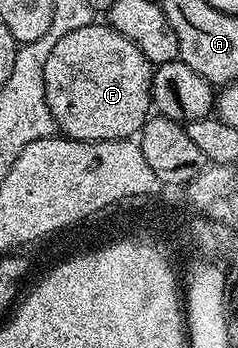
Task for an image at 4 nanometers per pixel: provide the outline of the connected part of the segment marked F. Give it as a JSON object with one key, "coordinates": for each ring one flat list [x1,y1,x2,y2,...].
{"coordinates":[[92,24,85,28,77,28,77,32,69,32,69,36,61,36,61,41,54,46,49,60,45,60,45,100,49,104,49,112,53,112,56,127,66,137,76,138,79,142,118,142,120,140,131,140,142,130,153,110,151,105,151,75,153,67,151,61,141,52,141,48,137,48,137,44,125,40,125,36,121,36,121,32,117,32,110,24,99,25]]}

